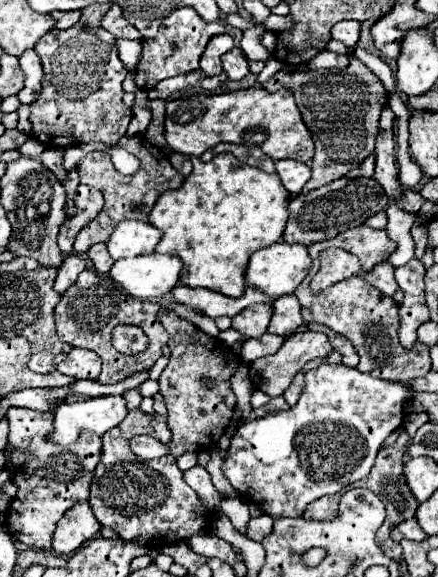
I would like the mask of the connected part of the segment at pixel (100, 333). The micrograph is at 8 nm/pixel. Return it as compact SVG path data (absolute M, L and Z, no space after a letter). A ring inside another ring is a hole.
M86 269L80 273L78 281L72 287L68 287L68 291L62 295L60 303L56 305L54 317L56 317L58 337L64 343L70 343L72 347L90 349L100 355L100 359L104 361L104 375L98 381L120 383L122 379L146 367L152 367L156 359L162 355L160 349L168 343L168 333L158 319L158 311L160 311L158 303L134 299L132 295L126 295L126 291L122 291L122 287L118 287L118 283L110 279L110 275L102 275L98 271ZM116 325L138 325L150 337L150 347L142 355L116 353L116 349L110 343L110 333Z

